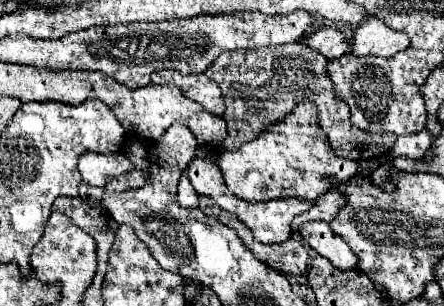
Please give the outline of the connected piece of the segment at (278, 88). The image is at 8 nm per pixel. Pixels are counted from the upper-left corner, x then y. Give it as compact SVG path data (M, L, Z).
M298 42L252 48L252 50L222 52L218 60L214 60L214 64L206 70L206 76L220 86L224 94L224 102L226 102L224 118L232 124L236 122L236 132L228 128L226 132L228 136L222 142L222 148L214 148L214 144L208 144L204 148L214 154L220 154L224 150L238 150L242 144L254 140L264 128L274 124L280 116L286 116L288 112L292 112L296 102L300 102L302 98L308 98L318 106L320 126L326 132L336 156L354 158L354 160L372 160L376 156L388 154L396 136L394 134L376 136L376 134L366 134L354 128L350 124L350 108L334 94L334 86L326 74L326 66L328 66L328 60L320 52L314 52L312 48L304 48Z

